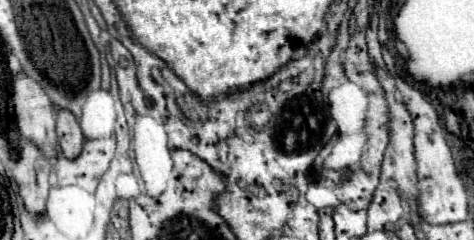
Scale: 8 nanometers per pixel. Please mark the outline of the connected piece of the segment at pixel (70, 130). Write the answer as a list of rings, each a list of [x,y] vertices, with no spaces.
[[[70,110],[56,112],[56,132],[58,132],[58,144],[62,148],[62,154],[66,158],[76,158],[82,150],[84,134],[74,114],[70,114]]]

